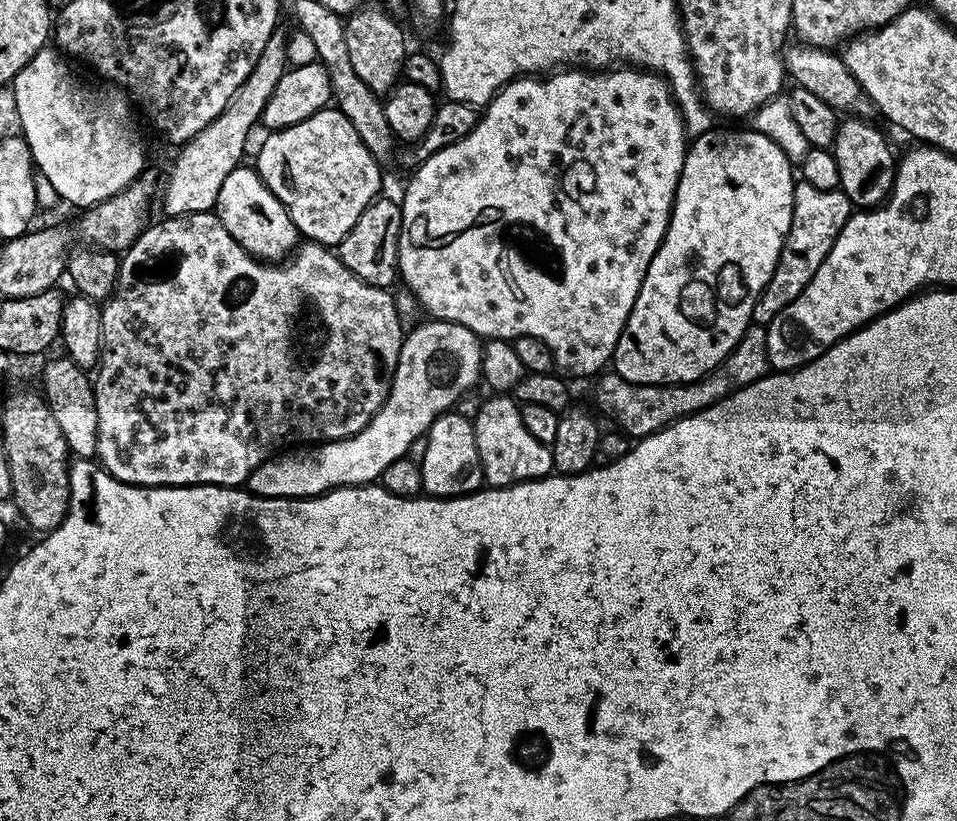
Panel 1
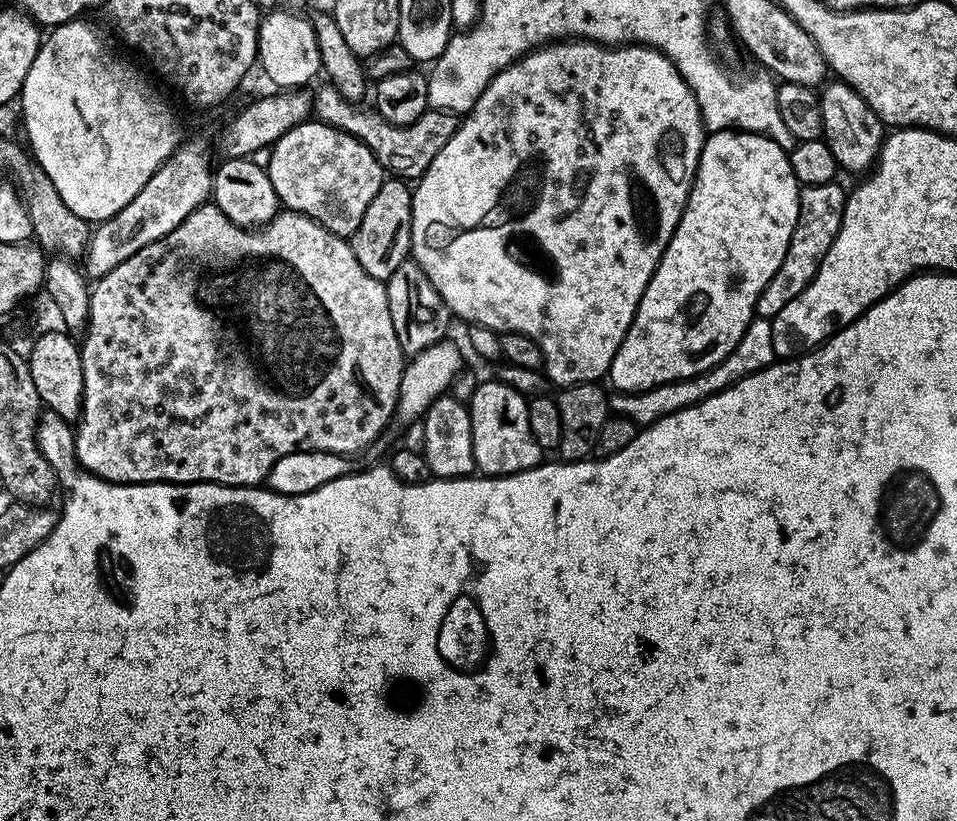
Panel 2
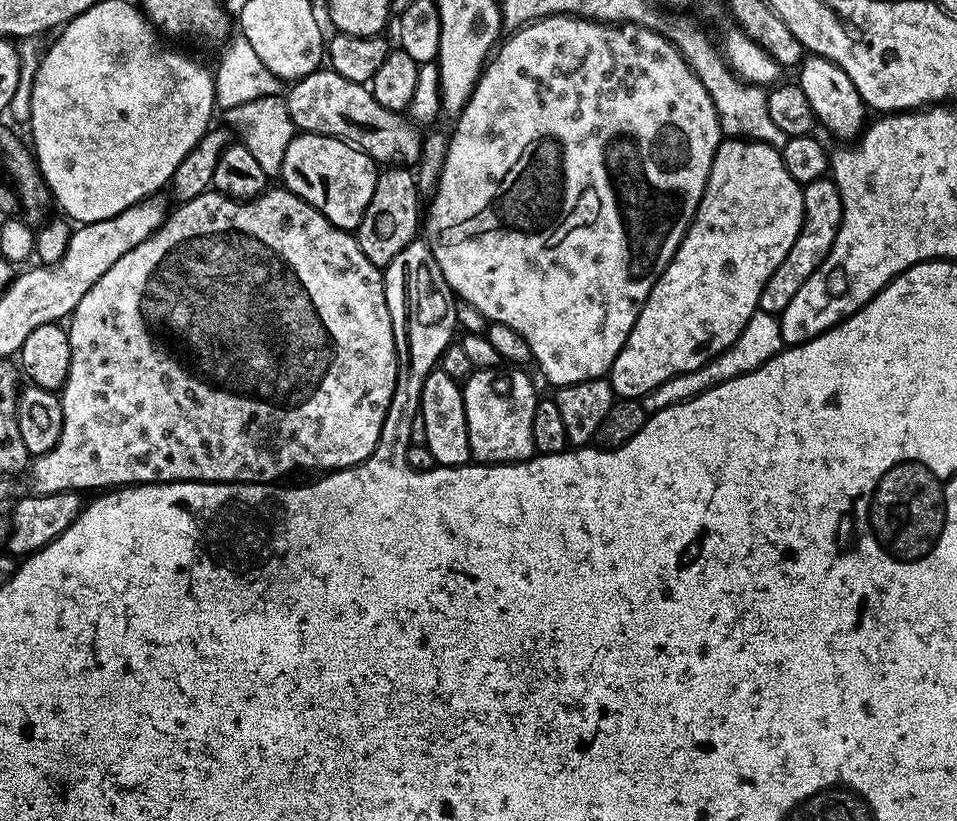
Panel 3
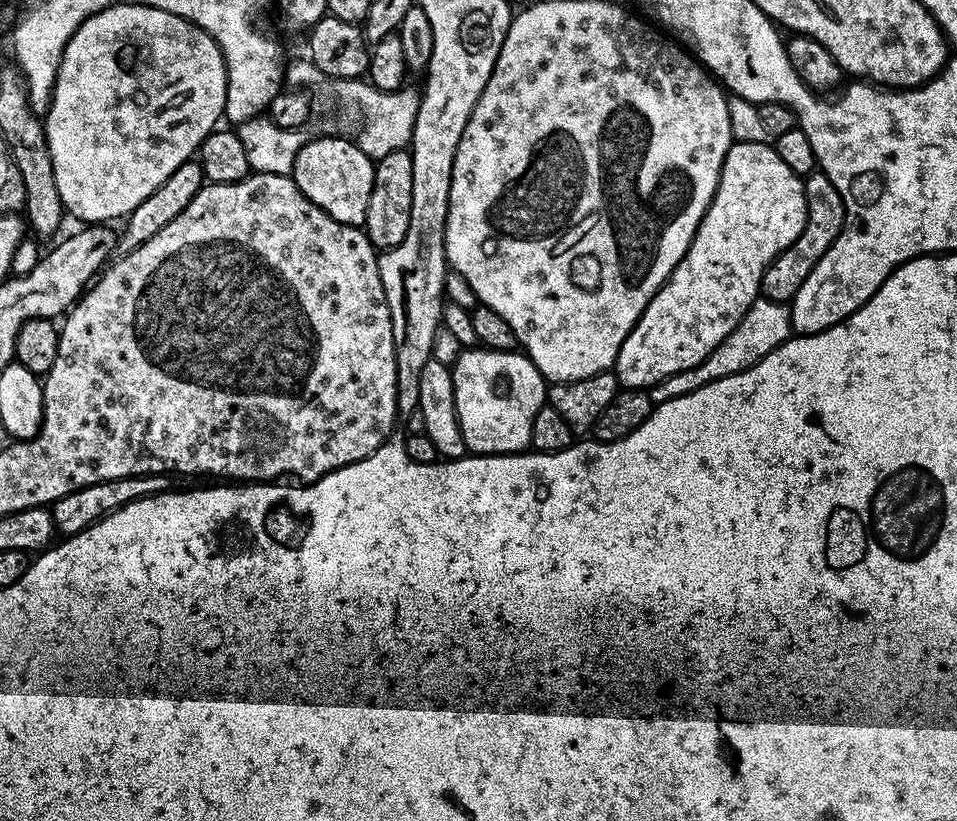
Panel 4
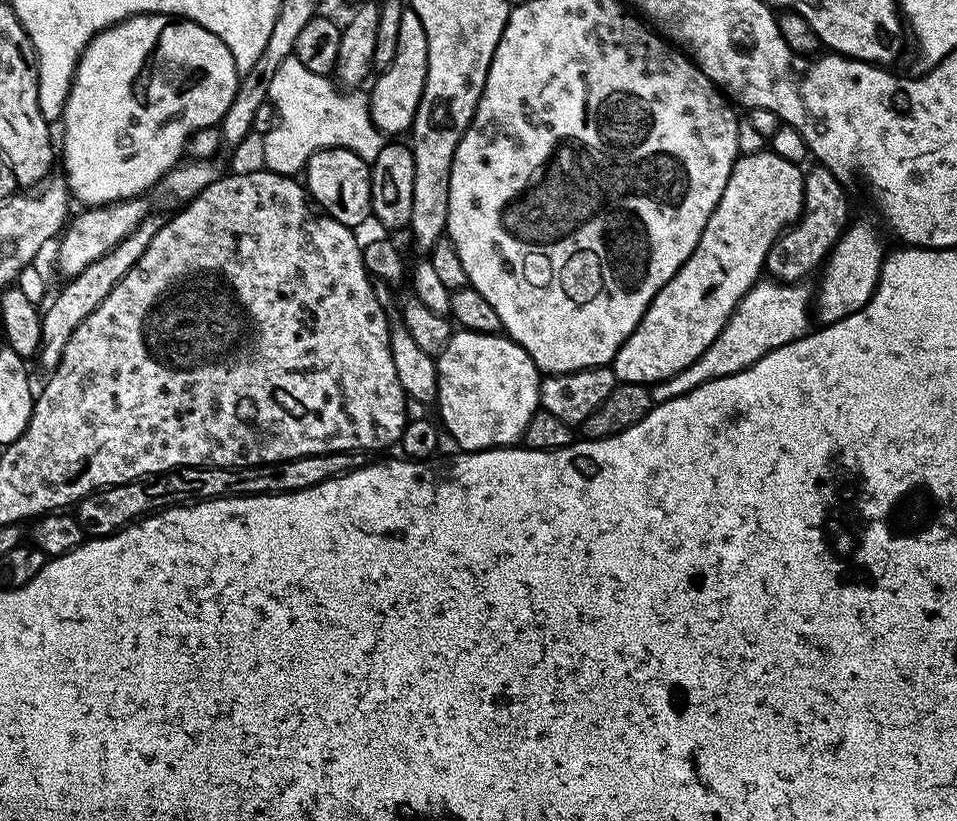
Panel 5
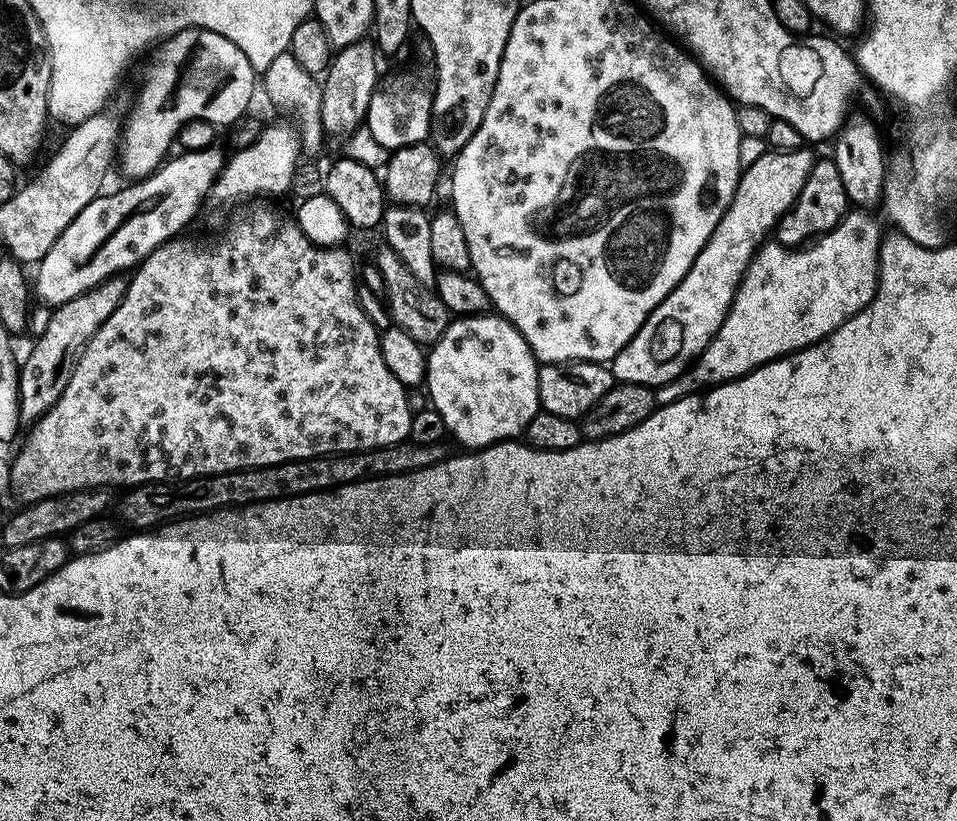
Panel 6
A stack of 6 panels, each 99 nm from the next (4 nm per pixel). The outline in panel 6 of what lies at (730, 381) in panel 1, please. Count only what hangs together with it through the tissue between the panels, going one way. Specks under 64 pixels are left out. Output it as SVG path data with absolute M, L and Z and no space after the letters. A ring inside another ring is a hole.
M849 211L840 224L834 226L834 230L830 230L825 236L815 237L807 246L800 246L795 250L789 250L783 244L775 242L761 244L748 263L718 334L681 376L676 376L669 384L661 384L655 389L657 405L672 404L683 396L699 393L709 386L737 380L747 372L753 372L763 364L777 360L779 356L789 356L791 352L817 344L822 338L838 330L842 322L861 312L874 298L876 283L880 280L882 231L880 232L880 224L874 216L871 211Z

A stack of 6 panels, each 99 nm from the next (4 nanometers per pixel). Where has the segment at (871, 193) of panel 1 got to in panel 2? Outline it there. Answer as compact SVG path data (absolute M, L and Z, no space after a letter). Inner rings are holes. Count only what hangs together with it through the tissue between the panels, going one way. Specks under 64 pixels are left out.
M839 78L833 81L833 84L825 83L818 92L824 127L822 139L830 146L837 165L843 171L845 168L848 172L867 173L875 165L880 148L884 145L886 125L849 84Z

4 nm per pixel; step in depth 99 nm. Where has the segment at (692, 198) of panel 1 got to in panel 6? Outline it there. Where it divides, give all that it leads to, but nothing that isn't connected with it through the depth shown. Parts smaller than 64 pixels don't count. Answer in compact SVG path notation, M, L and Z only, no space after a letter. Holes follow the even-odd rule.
M807 147L793 152L766 150L762 158L741 171L730 206L718 226L714 226L714 234L710 234L690 270L686 270L682 282L658 302L632 341L610 361L617 381L649 386L669 384L703 354L704 347L716 337L730 310L748 263L757 248L765 243L767 236L764 235L775 229L782 214L786 214L798 198L814 163L814 156L808 151Z

